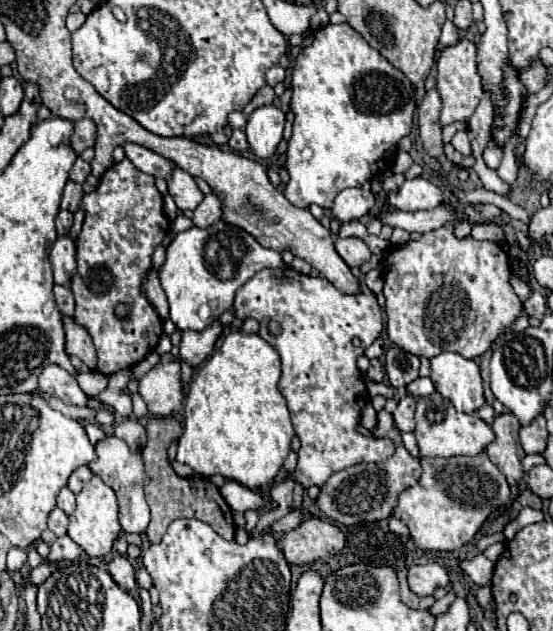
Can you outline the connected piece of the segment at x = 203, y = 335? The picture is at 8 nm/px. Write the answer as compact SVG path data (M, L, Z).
M214 322L212 326L208 326L202 332L186 330L182 334L180 352L178 352L176 360L188 362L192 368L198 368L208 358L208 354L214 350L214 344L216 344L220 334L222 334L222 324L220 322Z

